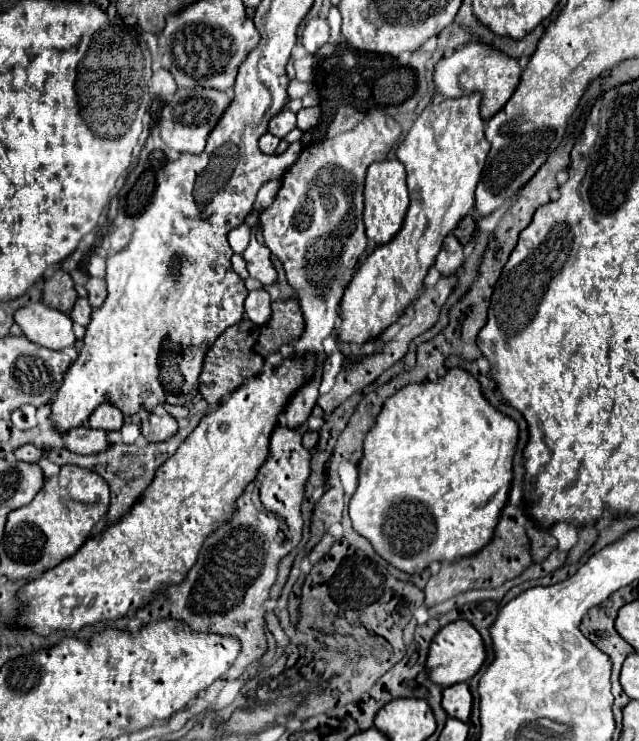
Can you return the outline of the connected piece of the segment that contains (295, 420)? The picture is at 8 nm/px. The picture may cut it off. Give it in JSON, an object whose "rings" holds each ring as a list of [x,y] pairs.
{"rings":[[[319,366],[319,370],[315,370],[315,378],[311,378],[289,402],[289,406],[285,408],[285,416],[283,422],[287,428],[295,430],[301,428],[303,424],[307,424],[307,418],[311,416],[311,410],[319,398],[319,384],[321,384],[321,370],[323,366]]]}

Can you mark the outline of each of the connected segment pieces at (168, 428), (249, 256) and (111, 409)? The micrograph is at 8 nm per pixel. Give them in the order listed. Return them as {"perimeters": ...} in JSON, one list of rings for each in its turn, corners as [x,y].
{"perimeters":[[[[161,406],[155,408],[143,422],[141,422],[141,434],[149,442],[165,442],[167,438],[175,436],[179,430],[177,420]]],[[[260,222],[251,229],[251,242],[247,246],[247,250],[243,252],[243,258],[247,262],[247,270],[251,274],[251,278],[257,278],[263,286],[269,286],[269,284],[275,284],[277,280],[277,272],[271,264],[271,252],[267,246],[259,244],[256,240],[256,233],[260,229]]],[[[101,404],[89,418],[91,428],[103,428],[103,430],[119,430],[123,426],[123,414],[119,408],[111,404]]]]}

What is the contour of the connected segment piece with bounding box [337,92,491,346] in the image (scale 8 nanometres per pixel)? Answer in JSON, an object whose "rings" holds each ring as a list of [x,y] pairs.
{"rings":[[[471,92],[461,98],[441,98],[433,104],[429,104],[421,112],[421,116],[415,120],[411,132],[399,144],[397,158],[405,164],[405,170],[407,170],[407,186],[409,186],[411,204],[405,214],[403,228],[395,234],[393,240],[377,246],[363,260],[359,270],[353,274],[353,280],[345,288],[343,302],[341,302],[341,320],[343,322],[337,328],[337,338],[341,342],[353,342],[357,346],[361,346],[369,338],[375,338],[381,332],[385,332],[393,322],[397,322],[405,314],[405,308],[419,294],[423,280],[427,276],[427,270],[435,262],[435,256],[439,254],[445,236],[451,230],[455,230],[455,226],[473,208],[475,186],[479,182],[479,176],[483,172],[489,148],[491,148],[485,138],[485,120],[481,118],[479,106],[481,106],[481,92]]]}

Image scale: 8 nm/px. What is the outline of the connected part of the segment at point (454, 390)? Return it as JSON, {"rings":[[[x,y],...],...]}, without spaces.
{"rings":[[[451,368],[437,384],[401,388],[385,402],[377,424],[365,436],[359,484],[349,502],[355,532],[365,536],[383,560],[407,574],[419,574],[431,562],[449,564],[479,552],[491,542],[507,504],[515,444],[517,424],[485,400],[479,382],[463,368]]]}

